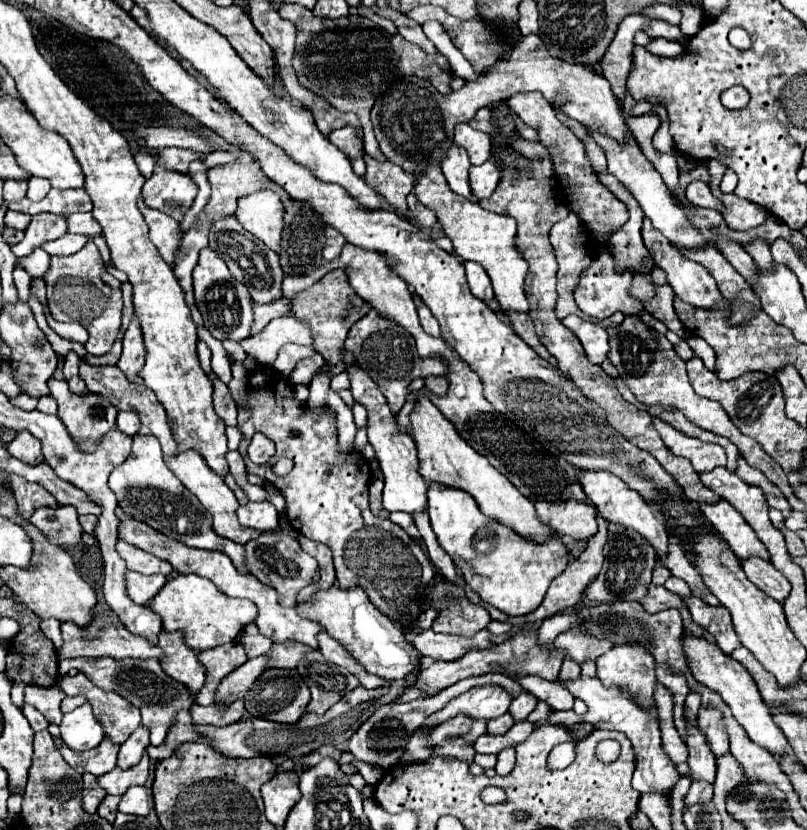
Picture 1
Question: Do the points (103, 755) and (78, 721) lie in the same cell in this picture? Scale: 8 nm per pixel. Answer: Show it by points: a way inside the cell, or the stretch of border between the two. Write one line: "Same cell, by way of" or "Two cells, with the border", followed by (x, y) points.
Two cells, with the border (62, 741), (74, 752), (84, 753), (86, 750), (97, 748), (103, 739)

